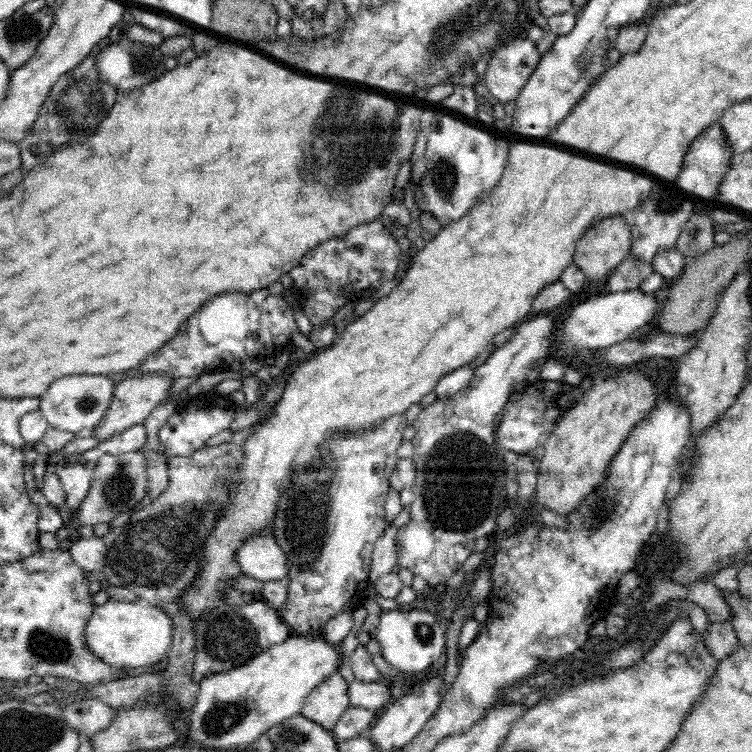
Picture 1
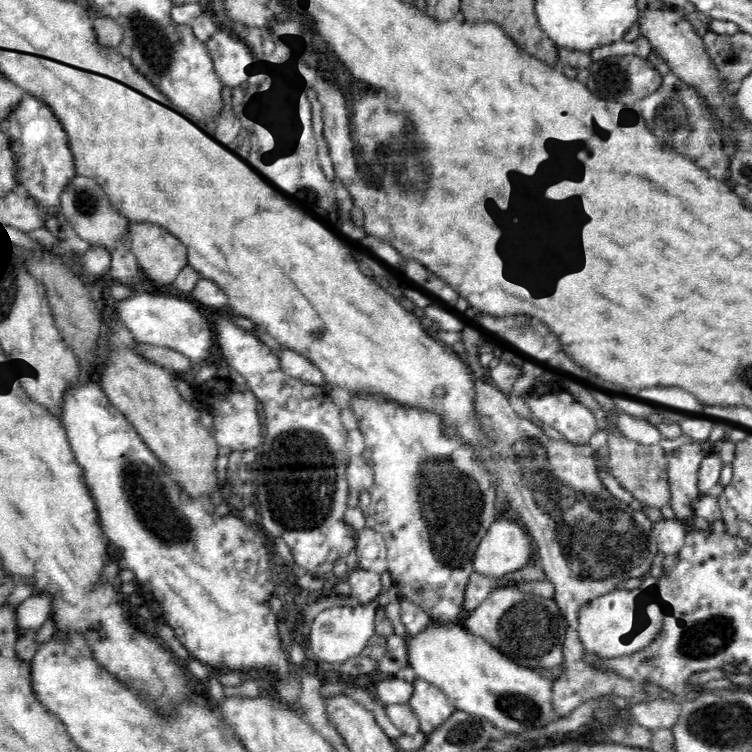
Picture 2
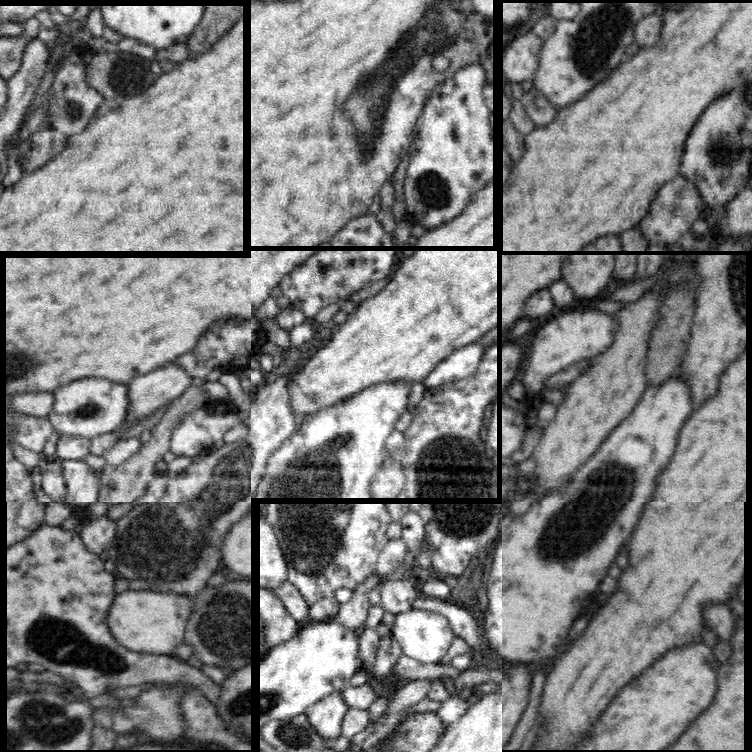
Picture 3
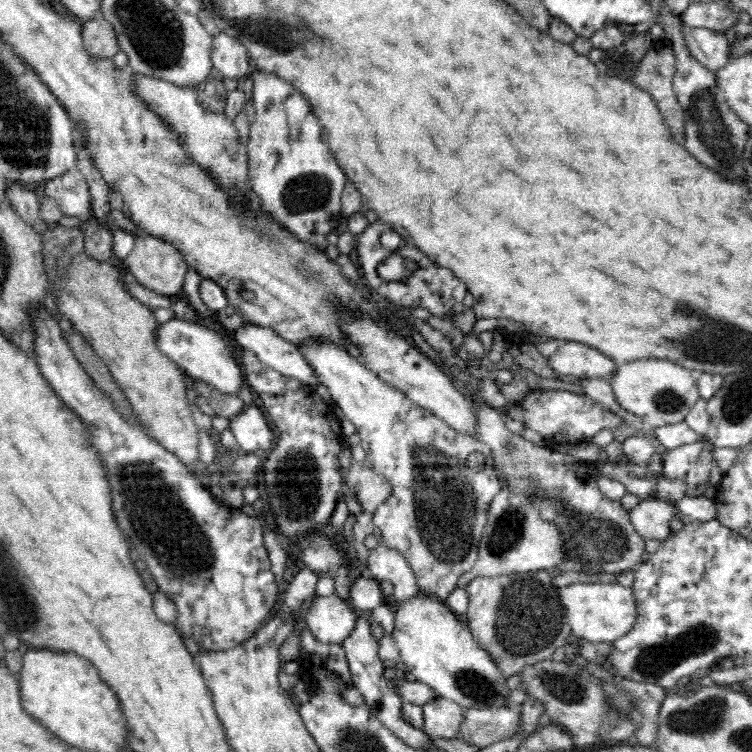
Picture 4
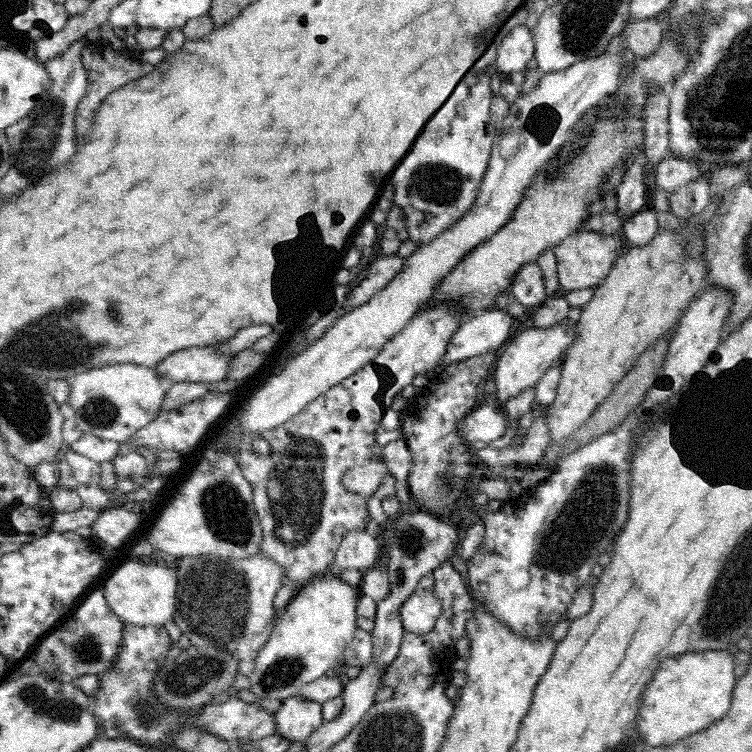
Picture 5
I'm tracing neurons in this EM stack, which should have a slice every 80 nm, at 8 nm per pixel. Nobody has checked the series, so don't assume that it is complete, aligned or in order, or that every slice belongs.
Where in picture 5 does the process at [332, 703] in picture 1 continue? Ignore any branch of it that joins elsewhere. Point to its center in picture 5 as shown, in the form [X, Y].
[296, 718]

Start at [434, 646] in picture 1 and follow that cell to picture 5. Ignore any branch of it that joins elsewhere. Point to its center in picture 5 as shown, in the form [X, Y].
[419, 614]

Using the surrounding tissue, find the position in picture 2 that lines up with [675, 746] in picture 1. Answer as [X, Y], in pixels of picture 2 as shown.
[78, 747]

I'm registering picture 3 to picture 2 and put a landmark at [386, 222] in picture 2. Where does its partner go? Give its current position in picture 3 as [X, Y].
[349, 205]

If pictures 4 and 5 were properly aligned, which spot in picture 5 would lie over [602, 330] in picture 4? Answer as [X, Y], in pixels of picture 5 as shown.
[162, 340]

